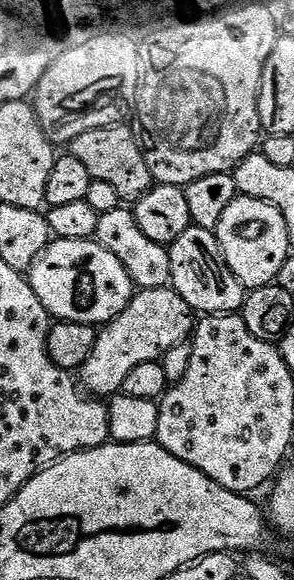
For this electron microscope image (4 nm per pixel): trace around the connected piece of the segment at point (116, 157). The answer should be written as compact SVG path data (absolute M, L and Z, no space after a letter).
M116 124L85 132L69 143L69 153L81 160L81 164L85 164L92 180L105 180L105 184L117 188L120 199L138 200L151 191L153 179L149 164L145 164L145 156L139 146L136 131L132 127L130 130L129 127L127 124Z

